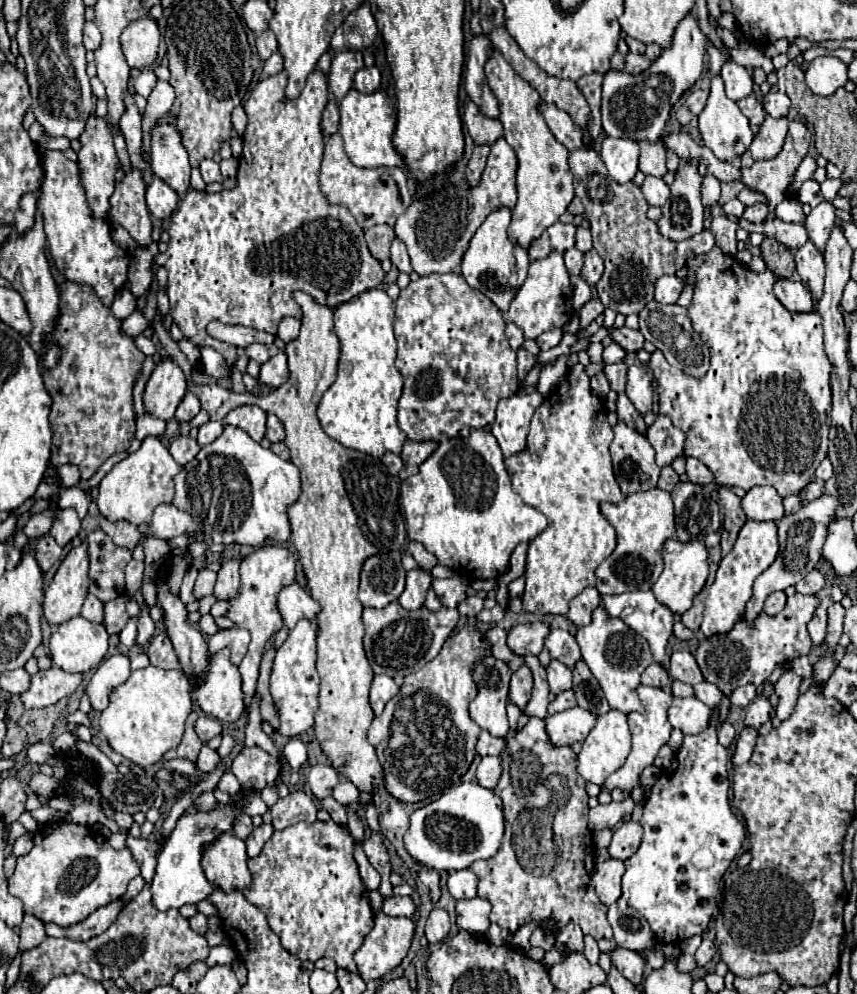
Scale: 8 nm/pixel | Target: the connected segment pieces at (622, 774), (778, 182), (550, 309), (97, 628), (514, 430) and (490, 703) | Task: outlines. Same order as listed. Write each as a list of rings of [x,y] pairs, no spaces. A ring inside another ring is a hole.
[[[640,685],[638,687],[638,695],[640,695],[640,701],[642,705],[646,707],[646,713],[632,713],[628,715],[628,725],[630,725],[630,731],[632,731],[632,751],[626,759],[626,763],[614,771],[606,783],[604,783],[604,791],[612,791],[612,789],[622,789],[622,791],[632,791],[636,785],[638,785],[638,775],[648,767],[652,765],[654,757],[658,755],[660,747],[668,741],[670,737],[670,731],[672,731],[672,725],[668,723],[666,719],[666,711],[672,703],[672,693],[670,689],[658,689],[658,687],[646,687],[646,685]]]
[[[790,121],[790,127],[788,127],[788,135],[786,135],[786,141],[784,141],[784,147],[782,151],[774,157],[774,159],[768,159],[768,161],[754,161],[752,167],[744,167],[742,169],[742,183],[748,187],[748,189],[754,189],[762,195],[766,195],[768,203],[768,217],[772,219],[774,217],[774,209],[778,203],[782,203],[784,199],[788,199],[788,193],[790,193],[790,185],[794,181],[794,173],[798,169],[798,165],[802,163],[802,159],[806,157],[808,153],[808,147],[810,147],[810,133],[808,133],[808,127],[802,123],[802,121]]]
[[[550,253],[542,261],[532,261],[528,269],[528,277],[520,291],[516,293],[506,317],[518,325],[524,331],[526,339],[536,339],[540,333],[562,327],[570,319],[572,311],[572,289],[570,289],[570,279],[568,271],[564,267],[564,259],[560,253]]]
[[[72,617],[56,627],[50,637],[50,655],[56,667],[68,673],[84,673],[100,665],[108,651],[108,633],[102,623]]]
[[[534,391],[530,395],[514,395],[498,401],[492,435],[498,439],[504,457],[526,449],[526,435],[534,411],[544,401],[544,395]]]
[[[494,657],[482,659],[474,671],[478,683],[478,697],[470,703],[470,717],[492,737],[506,737],[508,733],[508,691],[510,691],[510,667]]]

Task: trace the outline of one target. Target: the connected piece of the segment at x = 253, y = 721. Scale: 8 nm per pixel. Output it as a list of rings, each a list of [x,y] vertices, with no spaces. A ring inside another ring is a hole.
[[[260,695],[252,699],[248,725],[246,725],[246,745],[258,745],[266,753],[270,753],[274,759],[280,759],[280,753],[274,745],[274,741],[262,731],[262,717],[260,717]]]

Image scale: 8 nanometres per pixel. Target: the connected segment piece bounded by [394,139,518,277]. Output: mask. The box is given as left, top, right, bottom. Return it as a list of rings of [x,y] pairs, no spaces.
[[[498,139],[492,145],[488,165],[476,187],[456,187],[452,183],[446,183],[446,187],[440,187],[424,199],[414,199],[410,203],[410,207],[398,217],[394,233],[406,245],[412,267],[420,277],[426,277],[430,273],[454,273],[462,265],[466,247],[474,237],[474,231],[478,231],[478,227],[484,223],[486,215],[490,215],[490,211],[496,211],[498,207],[514,209],[516,165],[518,163],[514,149],[504,139]]]

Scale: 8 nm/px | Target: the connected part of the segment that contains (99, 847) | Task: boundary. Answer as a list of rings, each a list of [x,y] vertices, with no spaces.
[[[70,821],[46,823],[32,835],[34,847],[28,855],[18,857],[16,871],[8,879],[10,895],[22,899],[24,913],[40,921],[70,927],[84,921],[98,907],[120,899],[128,883],[140,875],[140,867],[128,847],[116,851],[106,837],[86,825]]]

